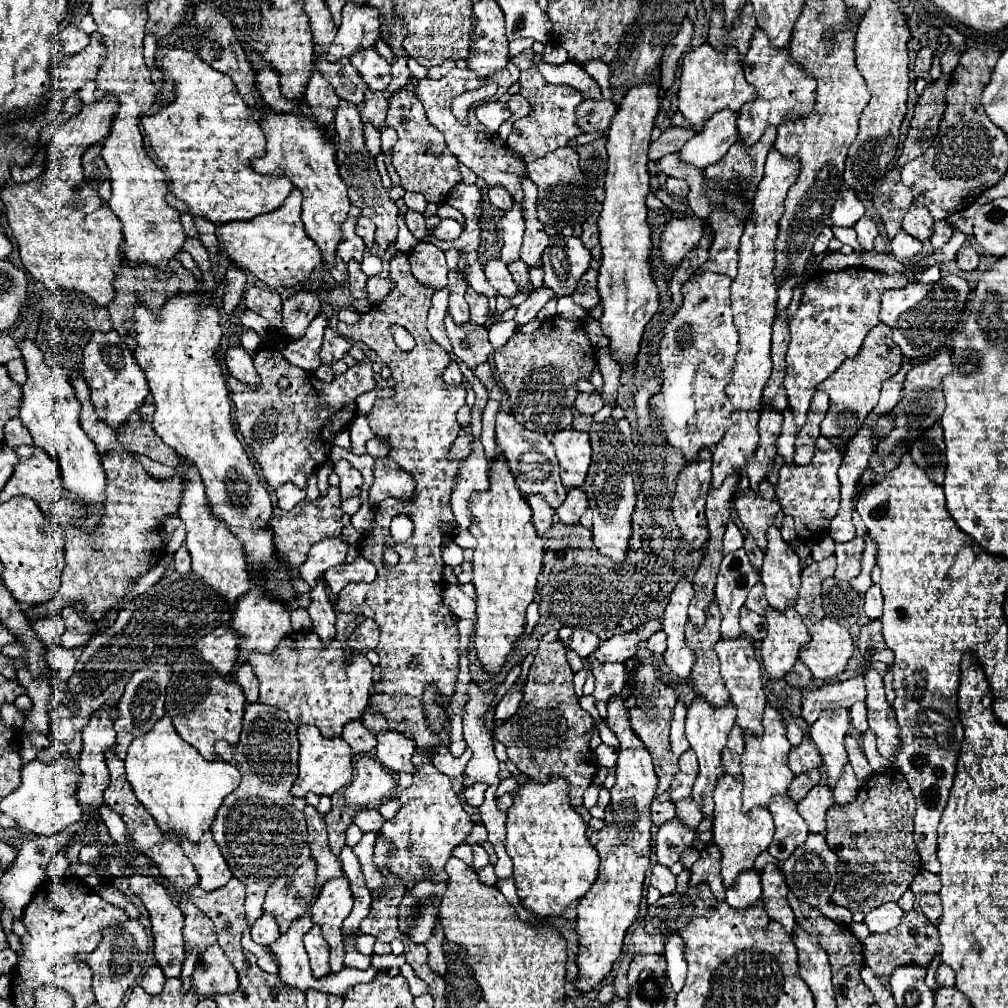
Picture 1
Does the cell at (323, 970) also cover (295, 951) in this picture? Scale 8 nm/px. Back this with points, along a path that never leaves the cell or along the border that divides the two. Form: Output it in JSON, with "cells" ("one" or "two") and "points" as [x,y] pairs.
{"cells":"two","points":[[314,925],[305,934],[304,945],[313,976],[318,979],[324,977]]}

